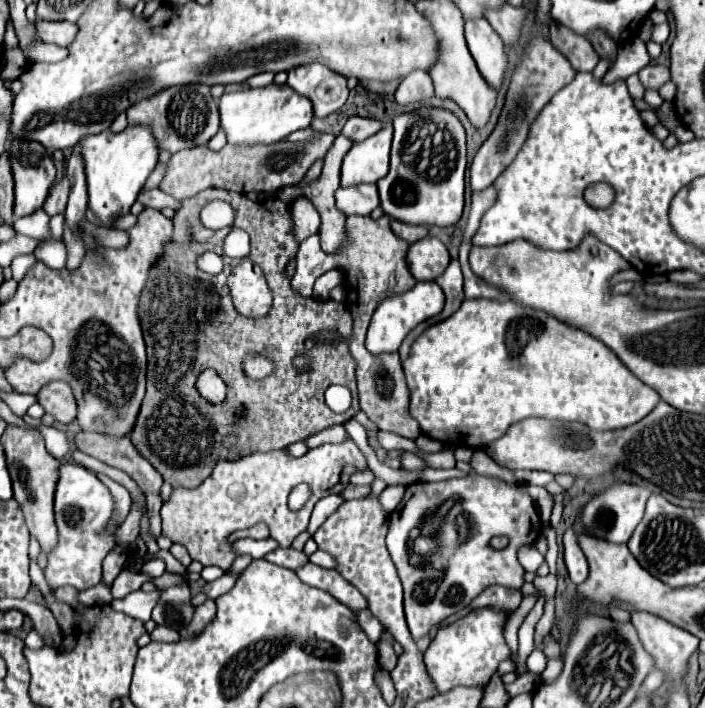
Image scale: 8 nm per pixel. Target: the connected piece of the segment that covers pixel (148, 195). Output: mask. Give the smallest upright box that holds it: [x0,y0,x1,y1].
[138,188,178,210]

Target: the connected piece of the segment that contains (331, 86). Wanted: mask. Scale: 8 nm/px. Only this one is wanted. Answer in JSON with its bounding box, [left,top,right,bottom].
[286,62,348,118]

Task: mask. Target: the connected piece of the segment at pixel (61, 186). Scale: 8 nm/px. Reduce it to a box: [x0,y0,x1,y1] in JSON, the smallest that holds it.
[42,176,70,216]

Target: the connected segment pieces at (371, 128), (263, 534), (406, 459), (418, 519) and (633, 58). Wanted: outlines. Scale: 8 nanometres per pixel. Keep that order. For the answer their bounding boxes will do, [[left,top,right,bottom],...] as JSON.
[[342,116,382,142],[228,524,270,542],[402,452,426,470],[386,474,542,640],[602,38,650,84]]

